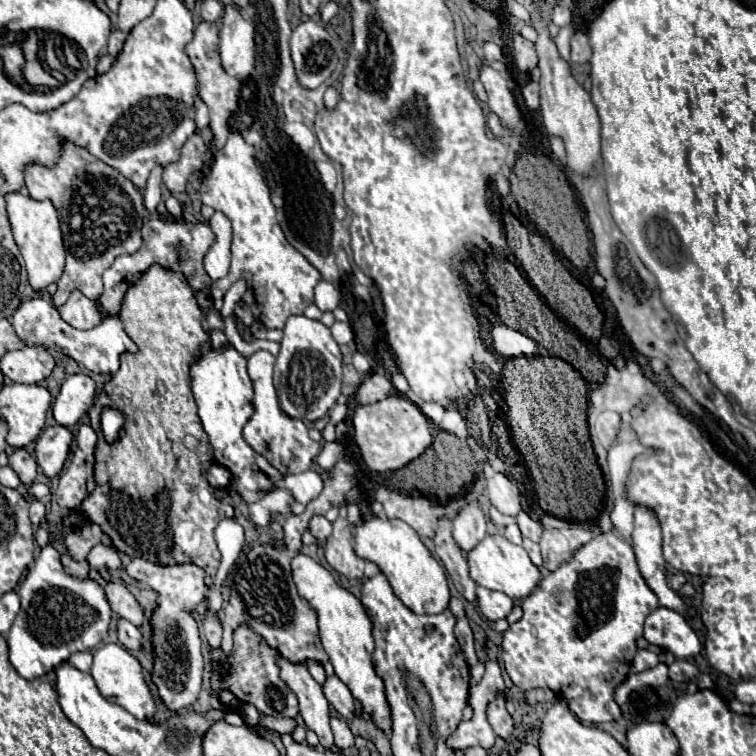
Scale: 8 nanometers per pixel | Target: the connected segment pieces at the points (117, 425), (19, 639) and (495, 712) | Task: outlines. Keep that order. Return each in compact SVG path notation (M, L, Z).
M111 407L103 411L103 415L101 415L101 429L103 429L103 435L105 435L105 439L109 443L115 443L119 439L123 423L125 423L125 417L121 415L121 411L111 409Z
M53 545L41 549L27 577L19 585L21 611L7 635L9 661L25 679L37 679L77 651L95 649L109 631L109 615L113 613L105 599L105 589L95 579L79 579L65 573L61 555Z
M499 697L493 703L489 703L487 707L487 719L491 723L491 727L495 729L495 733L503 739L503 741L511 741L513 739L513 717L507 713L505 709L505 699Z

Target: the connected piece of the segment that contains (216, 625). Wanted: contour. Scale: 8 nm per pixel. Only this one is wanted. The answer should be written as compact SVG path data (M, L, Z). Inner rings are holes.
M211 609L207 611L203 627L205 627L205 639L207 639L209 647L217 647L221 643L223 629L219 617Z

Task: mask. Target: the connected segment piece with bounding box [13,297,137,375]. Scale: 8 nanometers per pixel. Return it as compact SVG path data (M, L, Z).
M33 297L29 301L23 301L17 307L13 315L13 329L27 345L41 345L41 347L47 347L49 351L59 351L63 355L69 355L79 365L85 365L87 371L101 373L101 375L117 373L119 359L123 353L137 353L137 345L125 333L119 317L105 317L101 325L89 331L79 331L71 327L69 323L65 323L59 311L53 307L53 303L43 297Z

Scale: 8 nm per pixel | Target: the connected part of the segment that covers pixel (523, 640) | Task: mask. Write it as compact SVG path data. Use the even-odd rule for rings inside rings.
M601 533L597 535L593 541L589 541L587 545L583 545L581 549L577 549L577 553L573 555L573 559L565 565L561 565L557 571L545 575L541 579L541 583L537 585L537 589L523 601L523 619L509 625L509 629L505 631L503 635L503 643L501 643L501 661L503 661L503 667L509 675L509 679L519 687L519 689L535 689L535 687L547 687L551 689L553 693L557 693L557 697L565 699L569 709L579 717L581 723L607 723L607 721L617 721L621 719L621 709L619 705L615 703L613 695L615 695L615 689L627 679L629 675L629 669L631 669L631 659L635 657L635 651L637 651L637 639L643 635L643 621L645 617L655 611L659 607L657 603L657 597L655 593L649 589L649 585L645 583L645 579L641 577L639 569L637 569L637 561L635 561L635 553L633 553L633 547L621 539L617 539L613 533Z

